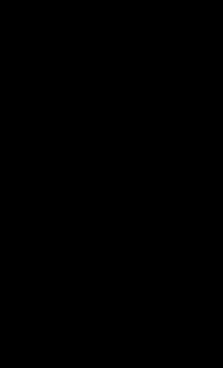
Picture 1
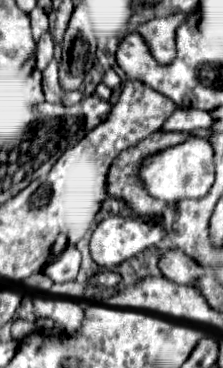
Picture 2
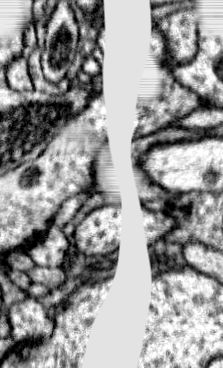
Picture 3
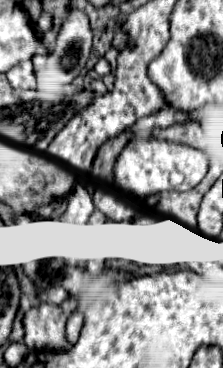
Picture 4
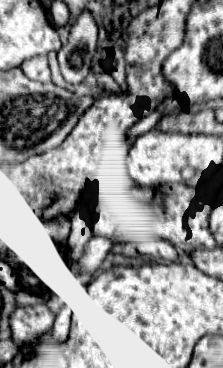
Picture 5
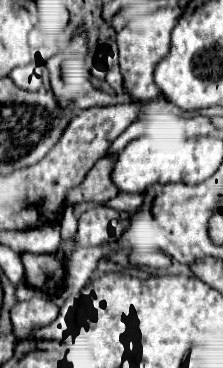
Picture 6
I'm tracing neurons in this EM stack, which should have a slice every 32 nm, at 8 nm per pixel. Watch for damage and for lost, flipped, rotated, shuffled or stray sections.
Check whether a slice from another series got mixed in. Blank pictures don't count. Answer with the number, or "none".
none

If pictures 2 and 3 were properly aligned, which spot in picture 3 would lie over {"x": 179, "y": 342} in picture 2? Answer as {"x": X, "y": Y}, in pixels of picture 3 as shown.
{"x": 194, "y": 361}

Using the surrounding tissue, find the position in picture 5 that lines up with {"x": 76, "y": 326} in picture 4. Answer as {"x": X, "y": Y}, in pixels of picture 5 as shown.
{"x": 66, "y": 319}

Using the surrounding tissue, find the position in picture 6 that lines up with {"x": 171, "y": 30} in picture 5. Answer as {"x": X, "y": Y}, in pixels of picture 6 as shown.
{"x": 161, "y": 41}

